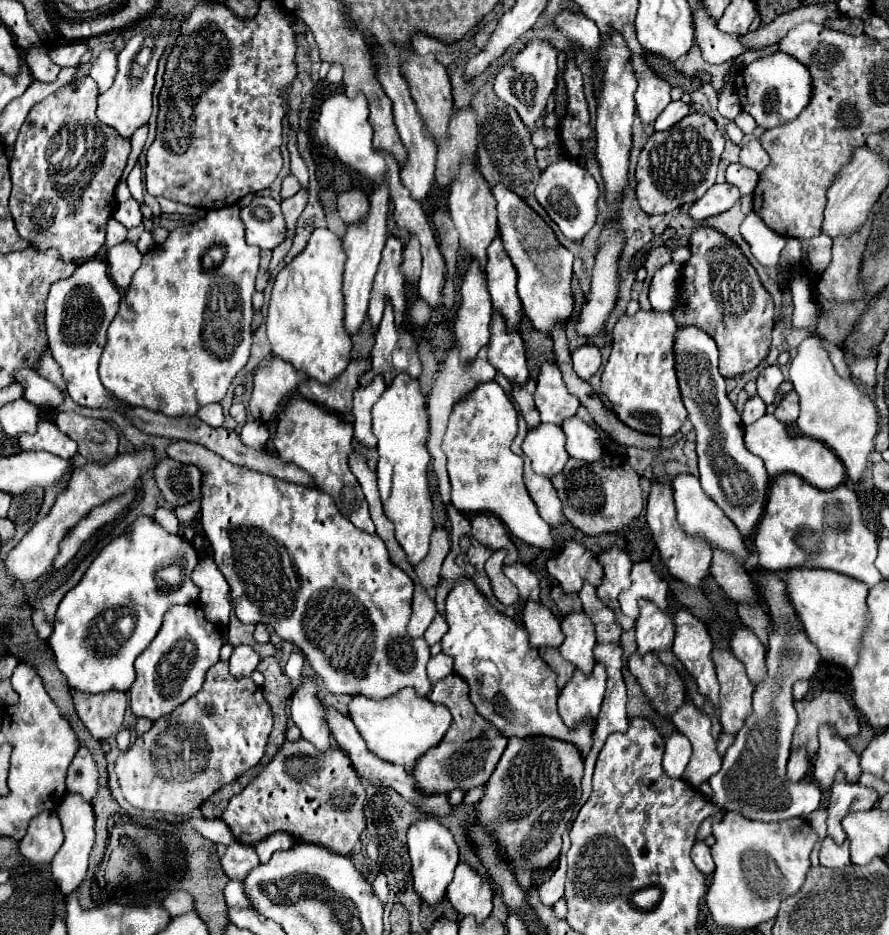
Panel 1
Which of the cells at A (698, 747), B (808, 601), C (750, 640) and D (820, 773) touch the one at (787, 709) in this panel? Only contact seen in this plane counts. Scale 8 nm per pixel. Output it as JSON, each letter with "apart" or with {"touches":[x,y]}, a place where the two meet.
{"A":{"touches":[717,771]},"B":{"touches":[797,619]},"C":{"touches":[766,668]},"D":{"touches":[817,783]}}

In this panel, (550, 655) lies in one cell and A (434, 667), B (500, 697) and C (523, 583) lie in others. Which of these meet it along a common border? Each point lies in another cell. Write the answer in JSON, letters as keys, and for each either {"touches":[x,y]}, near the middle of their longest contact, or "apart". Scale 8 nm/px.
{"A":"apart","B":{"touches":[549,668]},"C":"apart"}

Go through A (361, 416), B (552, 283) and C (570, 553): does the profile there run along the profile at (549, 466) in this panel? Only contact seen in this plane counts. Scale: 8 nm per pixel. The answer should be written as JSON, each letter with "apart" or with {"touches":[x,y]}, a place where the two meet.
{"A":"apart","B":"apart","C":"apart"}

